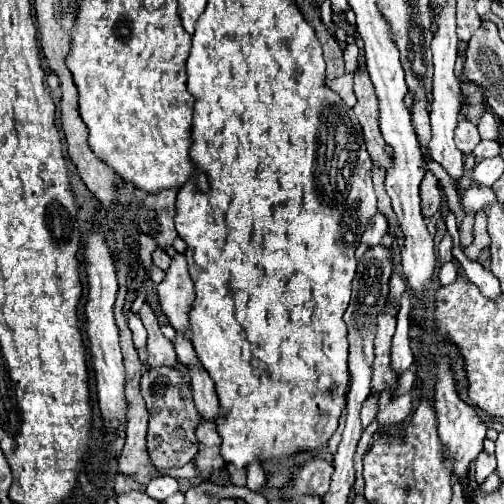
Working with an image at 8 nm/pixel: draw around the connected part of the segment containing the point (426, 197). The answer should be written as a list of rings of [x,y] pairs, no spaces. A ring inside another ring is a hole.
[[[431,170],[425,172],[425,178],[421,182],[421,210],[423,216],[433,216],[439,212],[441,202],[443,202],[443,192],[439,186],[439,180],[435,178],[435,174]]]

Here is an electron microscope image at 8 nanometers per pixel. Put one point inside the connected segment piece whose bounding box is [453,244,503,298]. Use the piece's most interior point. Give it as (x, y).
(489, 285)

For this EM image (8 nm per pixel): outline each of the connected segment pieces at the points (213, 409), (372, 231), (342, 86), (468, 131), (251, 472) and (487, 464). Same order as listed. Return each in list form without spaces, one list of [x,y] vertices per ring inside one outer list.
[[[199,366],[191,368],[191,388],[193,388],[193,400],[195,406],[199,410],[199,414],[205,420],[215,422],[221,416],[221,406],[219,406],[219,398],[215,392],[215,384],[213,380],[207,376],[207,372]]]
[[[377,214],[371,220],[371,224],[369,224],[367,232],[363,234],[361,242],[367,244],[367,246],[377,246],[377,244],[381,244],[381,240],[383,240],[385,234],[387,234],[387,218],[383,214]]]
[[[345,74],[335,80],[329,80],[329,88],[333,88],[333,92],[337,92],[345,100],[345,104],[349,106],[357,104],[357,96],[353,92],[353,74]]]
[[[461,118],[461,120],[457,122],[457,128],[455,128],[455,144],[457,144],[457,148],[459,148],[463,154],[471,154],[473,148],[475,148],[479,142],[481,142],[481,138],[479,138],[477,126],[475,126],[471,120]]]
[[[255,460],[247,466],[247,488],[251,488],[253,492],[261,492],[265,486],[265,472],[261,468],[261,462]]]
[[[481,452],[481,454],[477,456],[477,460],[475,460],[475,476],[473,476],[475,484],[477,484],[477,486],[479,486],[479,484],[483,484],[483,482],[485,482],[485,478],[487,478],[493,470],[495,470],[493,456],[489,456],[489,454]]]

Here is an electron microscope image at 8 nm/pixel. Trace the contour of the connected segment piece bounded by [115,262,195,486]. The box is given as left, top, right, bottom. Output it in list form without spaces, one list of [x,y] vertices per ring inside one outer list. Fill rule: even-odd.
[[[115,262],[117,264],[117,278],[119,278],[119,296],[117,296],[117,304],[115,304],[115,320],[117,320],[117,326],[119,326],[119,332],[121,332],[121,350],[123,350],[123,356],[125,356],[125,368],[127,368],[127,400],[129,400],[129,424],[127,424],[127,430],[125,430],[125,448],[123,448],[123,454],[119,458],[119,474],[127,476],[127,478],[133,478],[135,482],[147,486],[151,478],[155,476],[161,476],[161,474],[171,474],[175,478],[195,478],[195,466],[193,462],[181,466],[181,468],[171,468],[167,472],[157,472],[157,468],[151,464],[151,458],[149,458],[149,452],[147,452],[147,424],[149,424],[149,412],[147,412],[147,406],[145,406],[145,400],[141,396],[141,388],[139,388],[139,380],[141,380],[141,360],[137,356],[137,350],[133,346],[133,340],[131,340],[131,332],[127,328],[127,316],[123,312],[123,304],[125,304],[125,266],[121,262]]]

